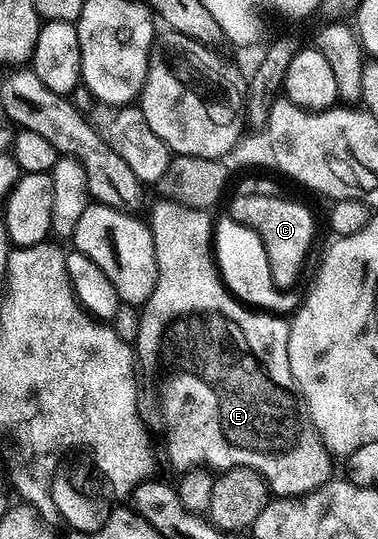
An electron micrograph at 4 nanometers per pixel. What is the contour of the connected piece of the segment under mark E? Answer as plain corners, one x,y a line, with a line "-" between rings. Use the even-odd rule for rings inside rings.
157,200
152,214
146,217
146,224
152,231
154,251
158,263
158,279
150,299
142,307
140,315
140,330
134,343
134,352
138,358
139,368
156,384
156,401
160,404
160,417
164,420
164,441
168,444
168,461
179,471
191,471
207,467
212,471
228,469
253,469
263,477
269,490
277,498
302,497
306,493
314,493
333,480
333,454
329,453
320,432
314,427
312,417
308,414
308,405
304,402
302,391
290,371
290,355
288,354
289,322
283,316
273,315
267,311
257,311
249,307
229,292
217,268
216,254
213,250
214,217
209,210
191,209
176,201

